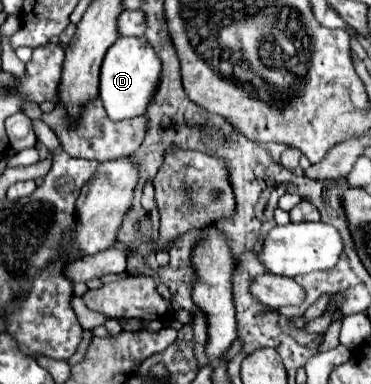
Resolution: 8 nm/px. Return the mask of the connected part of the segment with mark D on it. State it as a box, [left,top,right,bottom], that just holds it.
[98,36,162,120]

